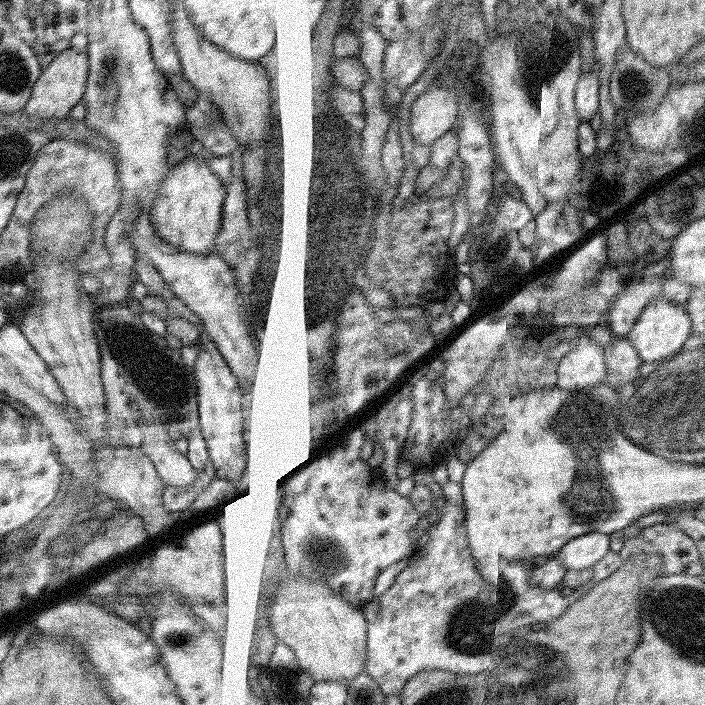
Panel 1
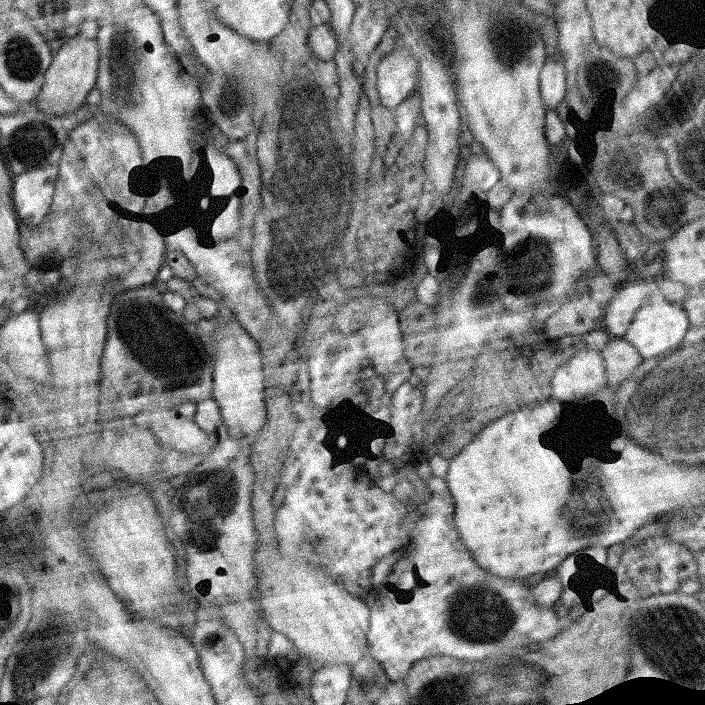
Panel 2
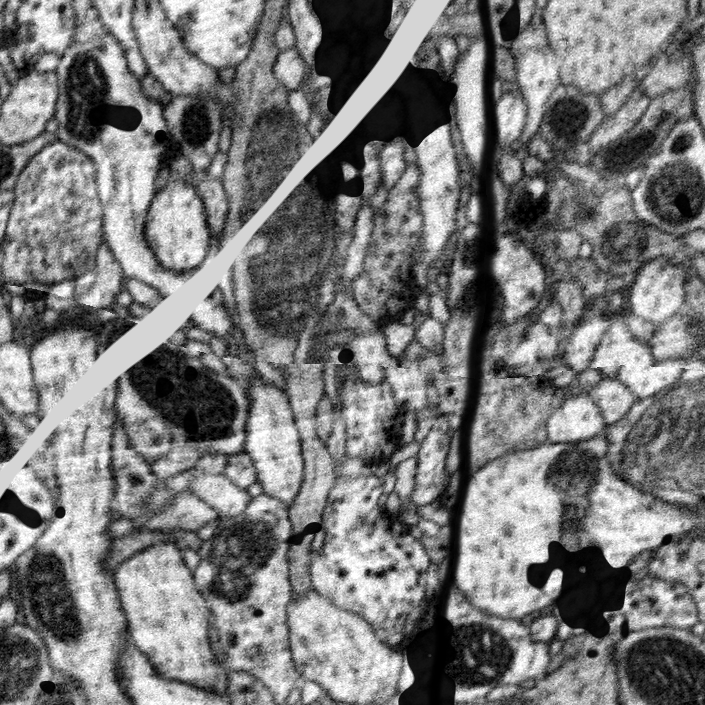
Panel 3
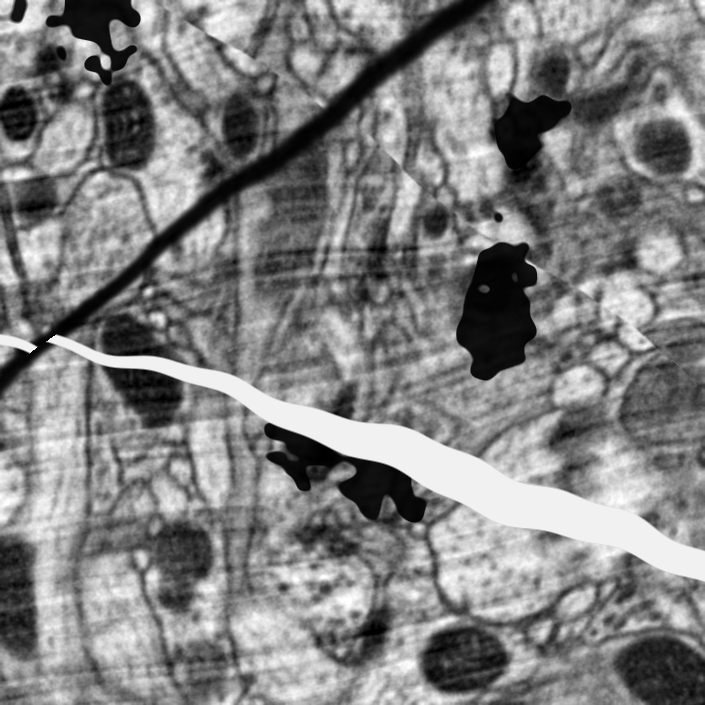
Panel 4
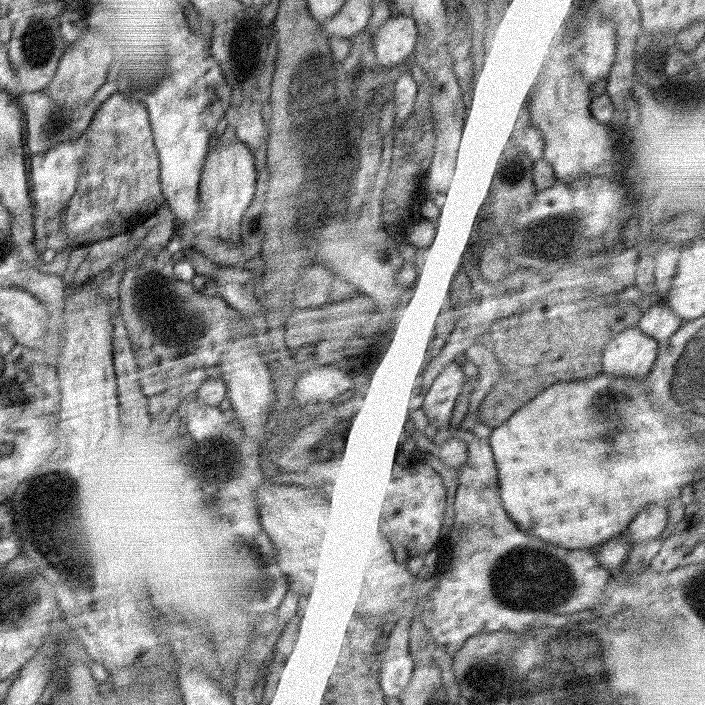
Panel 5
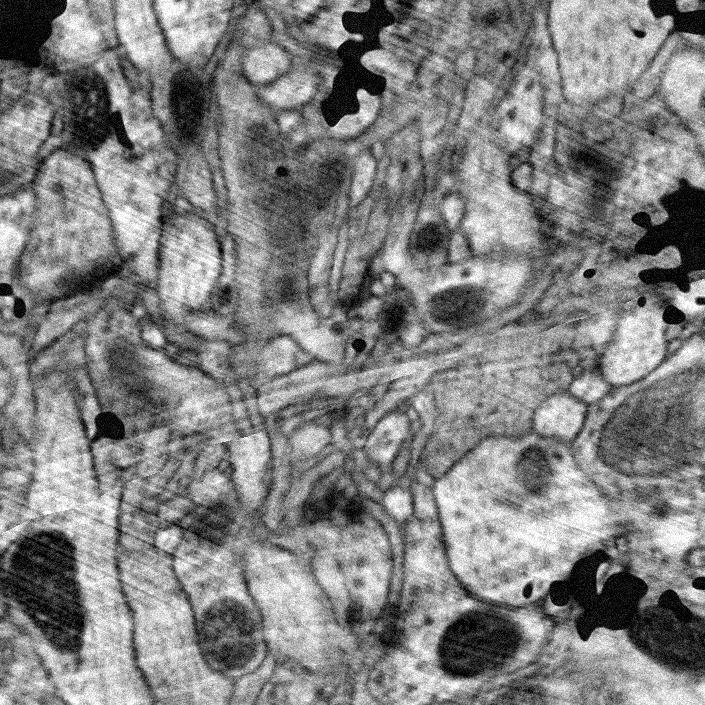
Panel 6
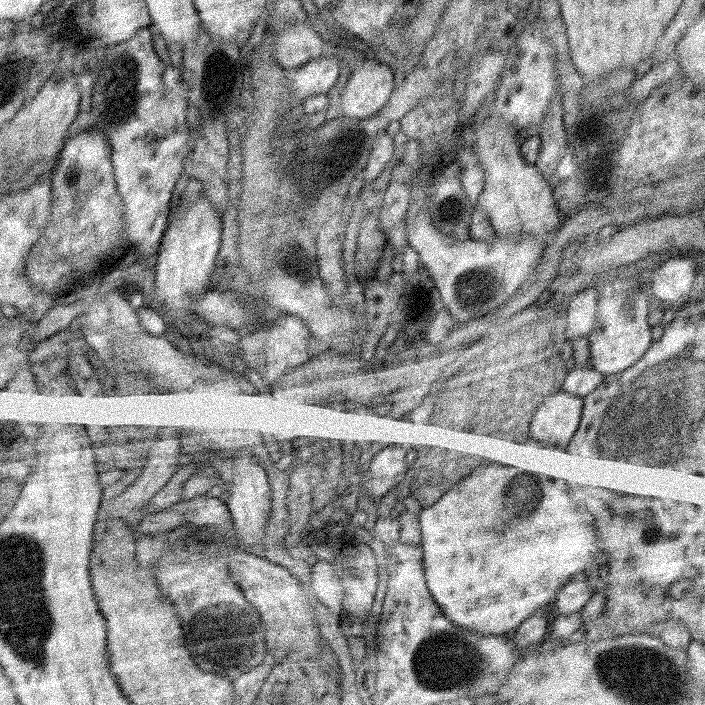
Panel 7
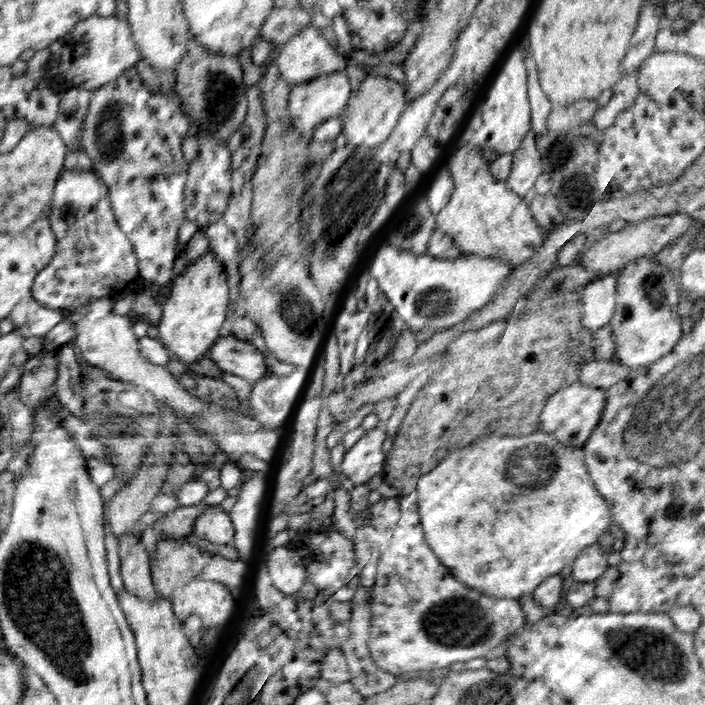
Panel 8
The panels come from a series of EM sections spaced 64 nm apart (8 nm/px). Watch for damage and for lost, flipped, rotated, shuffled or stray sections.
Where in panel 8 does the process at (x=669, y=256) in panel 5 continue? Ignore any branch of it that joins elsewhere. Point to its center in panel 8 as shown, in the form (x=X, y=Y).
(x=599, y=298)

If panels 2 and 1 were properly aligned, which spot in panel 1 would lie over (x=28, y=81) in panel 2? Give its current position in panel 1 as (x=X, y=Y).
(x=14, y=94)

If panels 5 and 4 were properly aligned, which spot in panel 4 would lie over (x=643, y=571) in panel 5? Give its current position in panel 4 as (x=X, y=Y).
(x=572, y=642)

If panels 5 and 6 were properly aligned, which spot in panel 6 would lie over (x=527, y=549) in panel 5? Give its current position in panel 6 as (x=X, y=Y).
(x=477, y=614)

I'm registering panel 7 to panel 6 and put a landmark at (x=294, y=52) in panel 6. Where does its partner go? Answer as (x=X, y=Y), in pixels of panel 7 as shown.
(x=325, y=38)

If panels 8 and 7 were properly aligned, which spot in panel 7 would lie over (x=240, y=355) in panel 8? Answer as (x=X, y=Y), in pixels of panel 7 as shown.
(x=232, y=306)

